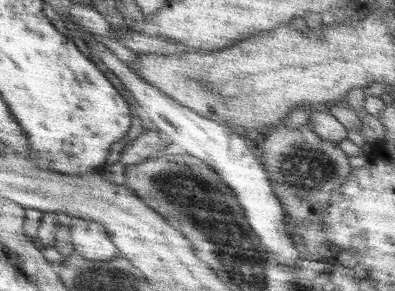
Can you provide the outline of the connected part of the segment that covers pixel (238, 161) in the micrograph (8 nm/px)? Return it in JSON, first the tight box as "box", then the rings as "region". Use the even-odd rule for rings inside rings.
{"box":[82,33,299,265],"region":[[[85,33],[82,38],[91,49],[90,51],[93,51],[101,59],[101,63],[123,83],[123,87],[136,103],[140,116],[146,121],[146,124],[161,131],[165,137],[171,140],[175,149],[187,152],[211,165],[221,175],[219,178],[223,179],[237,193],[237,199],[239,199],[241,207],[245,209],[247,221],[251,223],[253,231],[261,237],[263,245],[267,245],[267,249],[277,255],[279,263],[291,265],[299,257],[299,253],[293,249],[293,243],[285,231],[283,211],[281,211],[277,197],[273,195],[273,190],[267,181],[267,175],[265,175],[265,169],[251,153],[243,141],[243,137],[232,132],[229,127],[195,113],[163,93],[163,90],[153,86],[151,82],[143,80],[135,70],[131,70],[127,66],[126,62],[119,60],[118,56],[91,35]]]}

